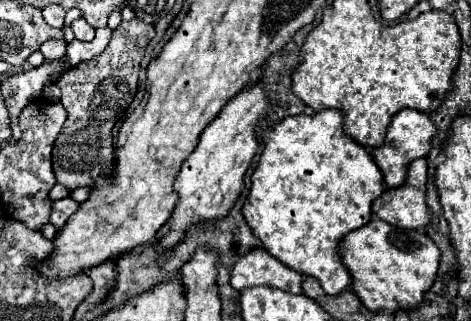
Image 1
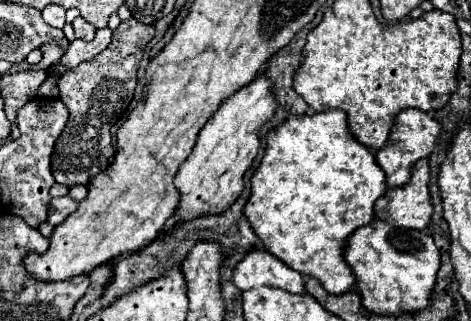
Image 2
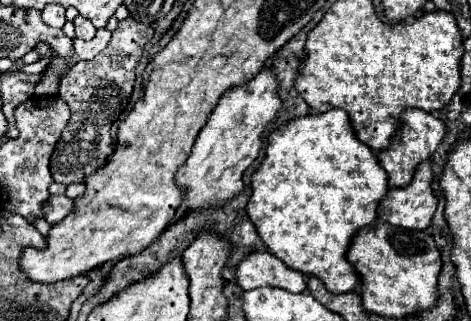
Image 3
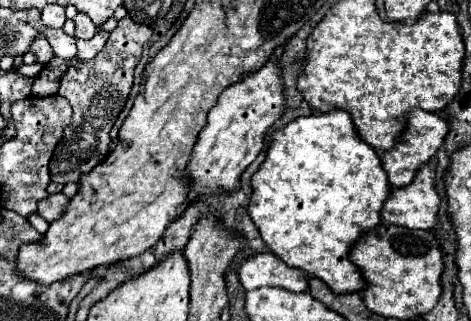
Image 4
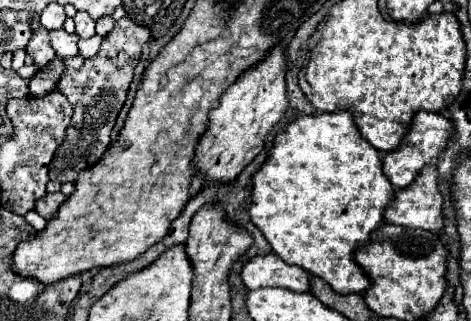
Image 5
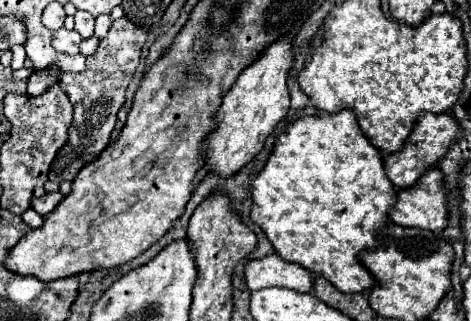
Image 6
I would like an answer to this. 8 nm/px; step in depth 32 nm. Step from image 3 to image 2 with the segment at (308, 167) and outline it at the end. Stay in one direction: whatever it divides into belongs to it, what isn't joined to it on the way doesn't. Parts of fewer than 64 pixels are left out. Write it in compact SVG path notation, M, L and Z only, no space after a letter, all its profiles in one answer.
M326 110L310 116L292 116L282 126L268 132L264 158L252 176L252 194L244 214L270 254L296 272L318 278L330 294L344 294L354 288L356 280L352 268L344 260L346 240L354 230L374 220L374 204L384 192L386 174L378 166L374 154L352 136L346 112Z

